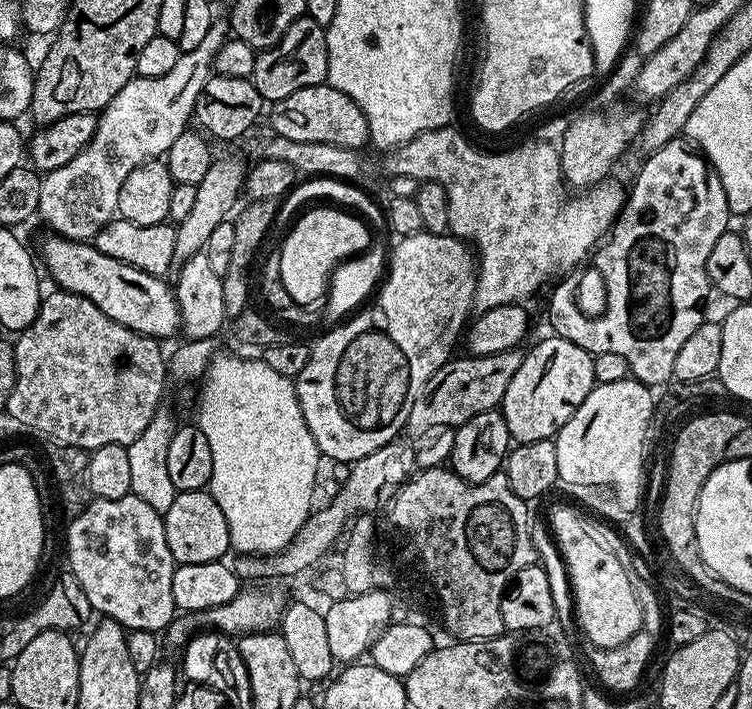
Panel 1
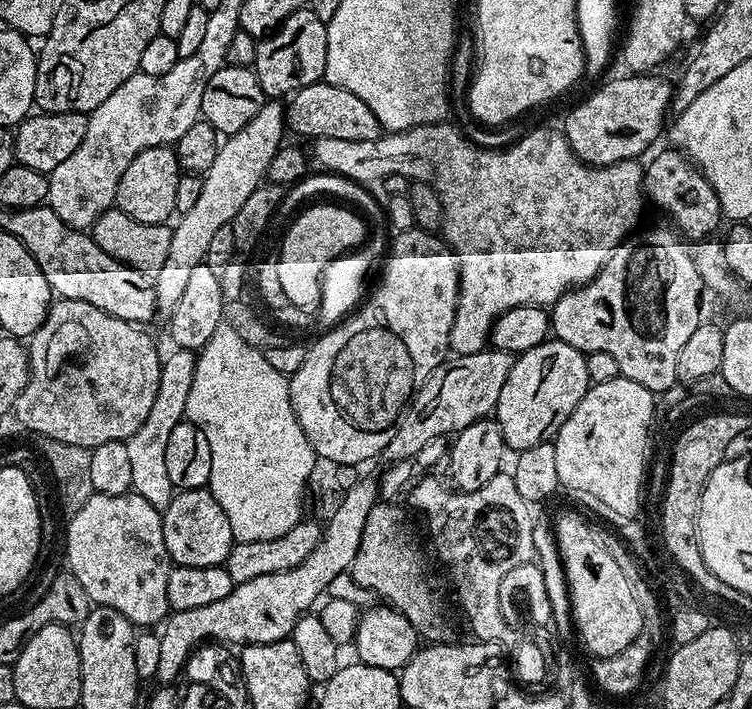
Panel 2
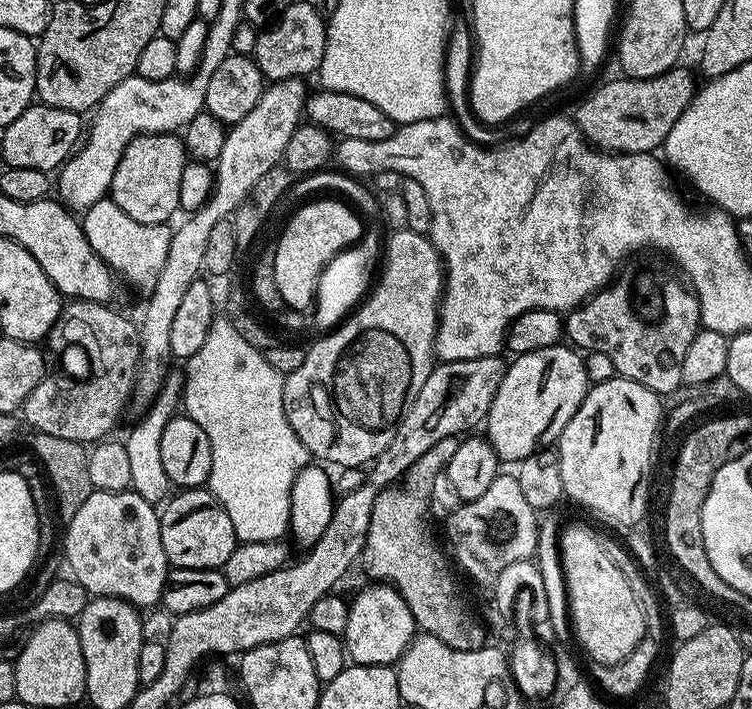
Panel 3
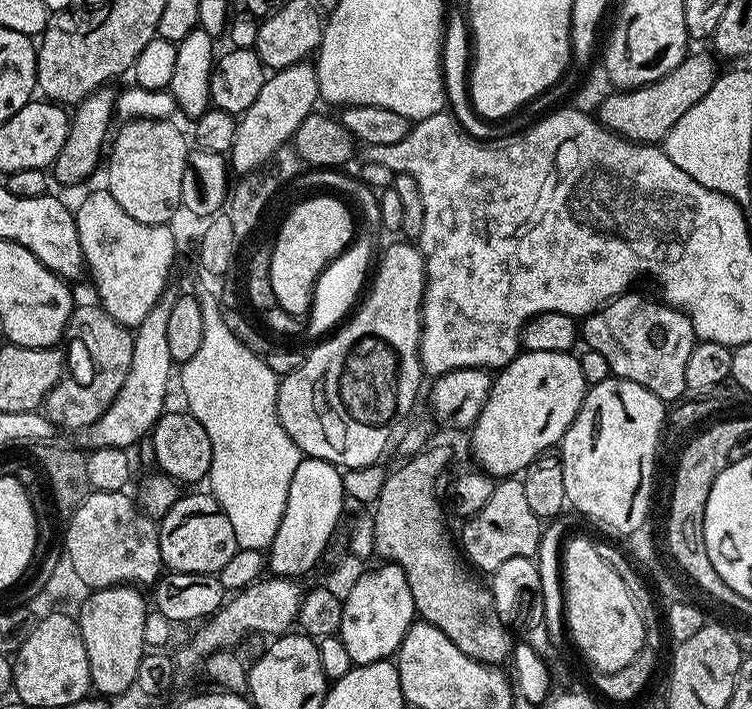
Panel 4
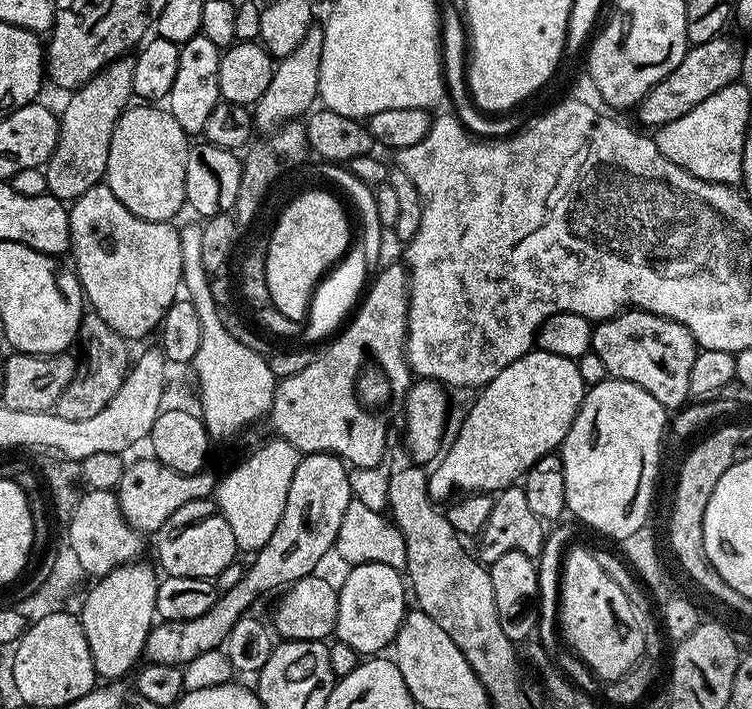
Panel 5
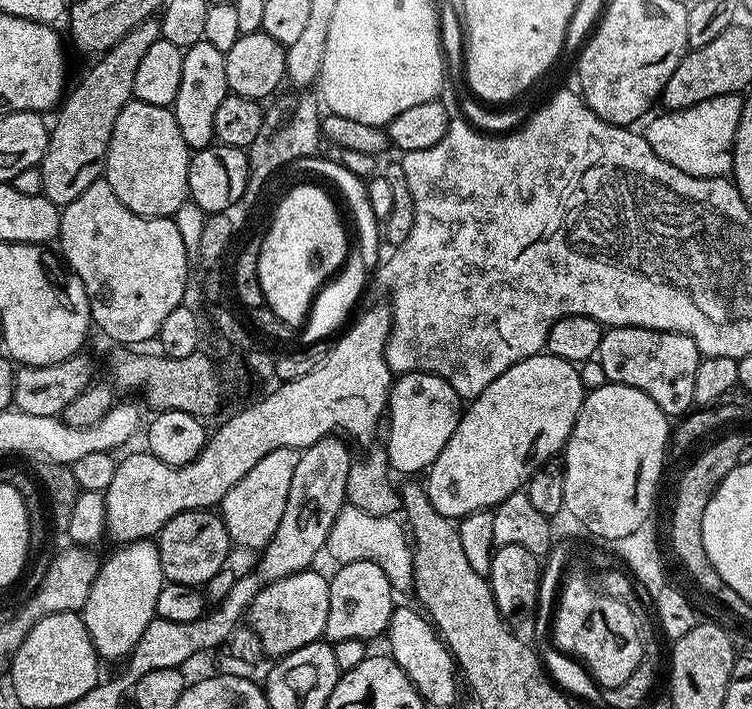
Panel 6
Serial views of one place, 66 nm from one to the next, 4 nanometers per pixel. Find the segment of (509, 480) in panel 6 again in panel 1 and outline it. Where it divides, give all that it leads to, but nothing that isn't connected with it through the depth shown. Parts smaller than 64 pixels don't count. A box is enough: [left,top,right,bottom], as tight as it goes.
[502,334,595,444]

